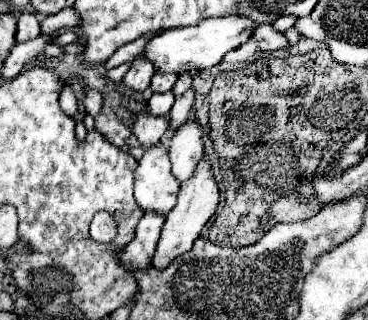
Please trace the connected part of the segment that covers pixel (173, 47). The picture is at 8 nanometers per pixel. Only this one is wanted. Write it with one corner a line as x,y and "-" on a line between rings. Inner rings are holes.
225,16
225,18
207,18
199,22
197,26
185,26
175,30
165,30
157,36
153,36
141,56
155,64
155,70
159,74
183,74
183,72
197,72
215,66
221,62
221,58
229,52
247,42
253,34
253,22
243,16

